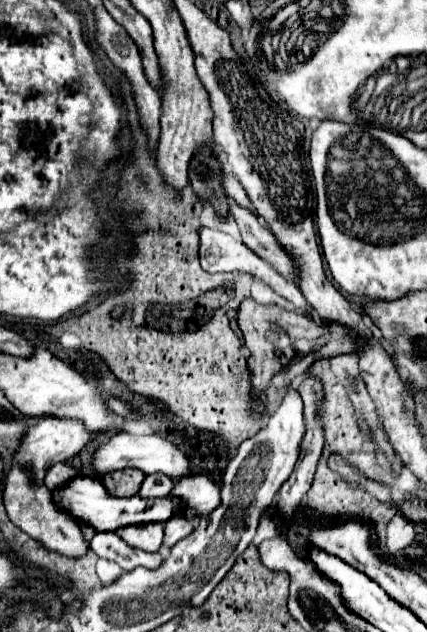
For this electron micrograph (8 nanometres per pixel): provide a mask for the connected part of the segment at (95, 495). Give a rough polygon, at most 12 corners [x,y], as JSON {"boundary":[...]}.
{"boundary":[[74,476],[52,502],[76,524],[114,532],[164,522],[178,500],[114,498],[98,478]]}

